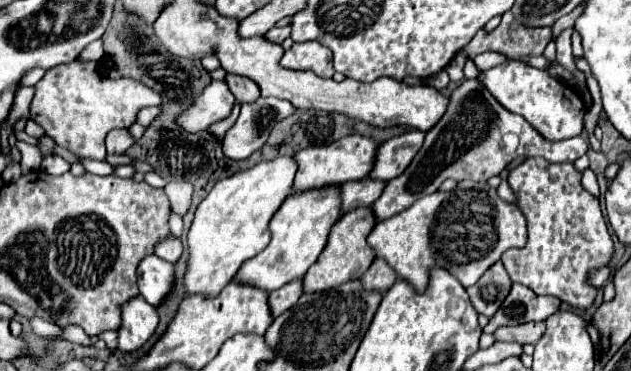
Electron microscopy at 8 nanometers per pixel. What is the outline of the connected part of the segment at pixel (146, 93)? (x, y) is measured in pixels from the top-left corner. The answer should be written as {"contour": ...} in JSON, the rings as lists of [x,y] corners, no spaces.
{"contour":[[[75,59],[67,65],[47,69],[43,79],[35,85],[31,119],[41,125],[45,135],[53,137],[59,147],[65,147],[79,157],[105,161],[105,135],[111,129],[129,129],[139,109],[159,103],[161,97],[143,83],[125,77],[115,81],[101,77],[95,69],[95,61]]]}

